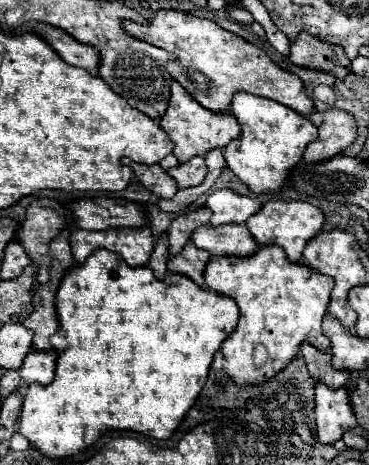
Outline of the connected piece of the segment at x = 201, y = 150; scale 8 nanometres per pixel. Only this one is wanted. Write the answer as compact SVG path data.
M173 81L173 85L171 85L171 101L169 101L169 107L167 107L163 119L159 121L159 125L173 139L173 143L175 143L173 155L179 159L179 163L187 163L191 157L205 155L211 149L223 149L229 141L233 141L241 135L241 127L233 115L229 115L229 113L217 115L217 113L207 111L205 107L195 103L195 99L191 99L191 95L177 81Z

